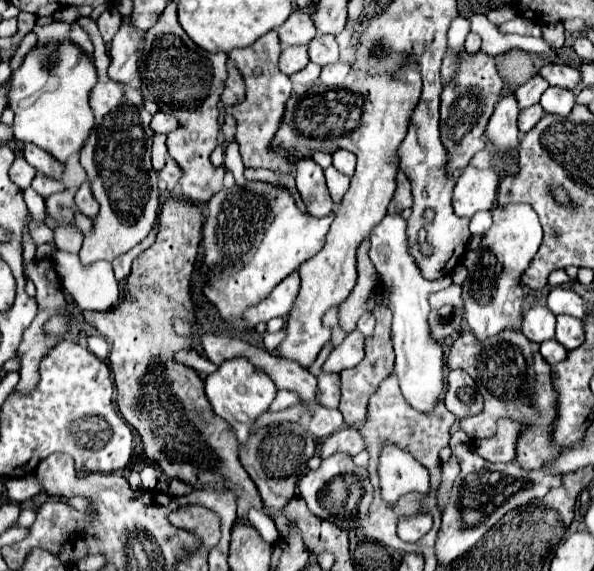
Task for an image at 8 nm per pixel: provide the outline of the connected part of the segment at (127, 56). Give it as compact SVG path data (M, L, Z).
M121 25L119 33L113 37L109 57L111 65L107 69L109 79L117 83L131 83L133 75L137 73L137 51L141 49L143 33L137 31L133 25Z

